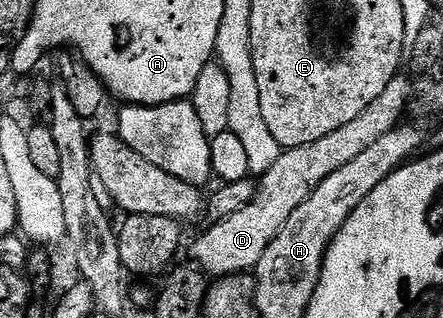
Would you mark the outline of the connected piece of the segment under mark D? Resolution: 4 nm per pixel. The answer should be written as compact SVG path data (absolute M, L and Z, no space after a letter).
M397 75L390 87L386 87L386 91L382 91L382 95L378 95L378 99L374 99L374 103L370 103L370 107L366 107L366 111L362 111L358 119L338 127L338 131L330 131L330 135L318 139L318 143L306 143L302 147L283 150L278 163L274 163L274 167L270 167L270 171L259 178L254 199L250 199L250 203L242 207L242 211L230 215L230 219L207 226L209 229L197 239L196 246L192 249L196 256L195 264L205 274L216 279L255 270L262 255L266 255L266 247L270 247L278 231L286 227L286 219L290 219L290 215L294 215L294 211L298 211L298 207L302 207L302 203L310 199L322 179L346 167L346 163L362 155L362 151L366 151L373 143L378 143L382 135L401 124L403 117L400 116L404 109L406 113L413 96L413 82L408 82L404 75Z

